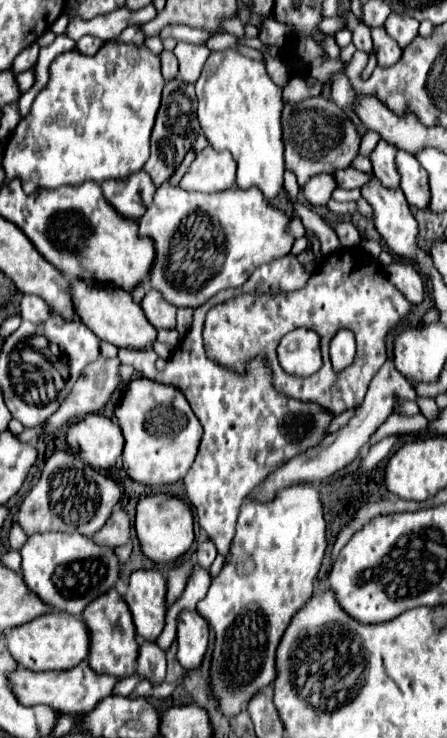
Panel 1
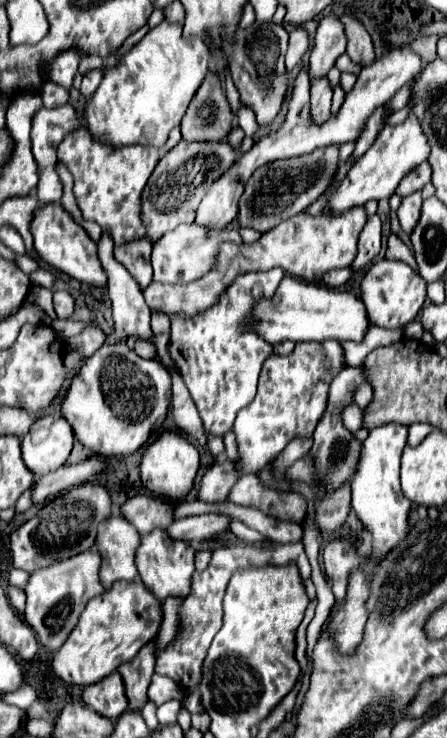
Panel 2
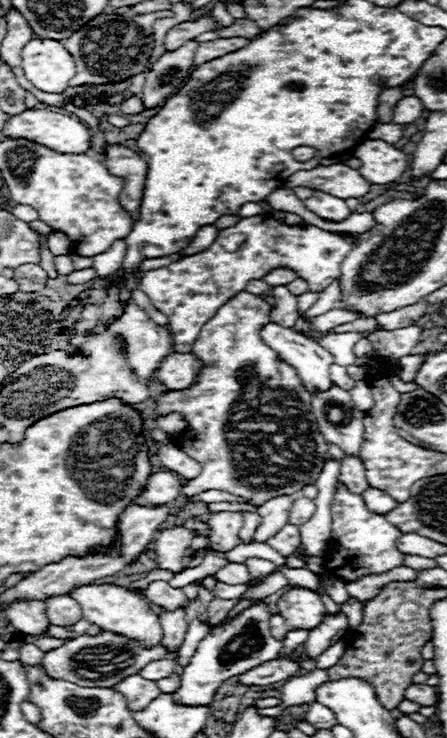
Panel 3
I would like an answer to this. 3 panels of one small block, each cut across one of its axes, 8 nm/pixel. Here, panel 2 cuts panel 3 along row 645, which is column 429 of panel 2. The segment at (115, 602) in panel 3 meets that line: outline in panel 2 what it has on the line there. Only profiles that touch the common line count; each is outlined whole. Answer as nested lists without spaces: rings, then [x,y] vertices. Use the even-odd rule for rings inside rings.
[[[408,116],[402,124],[390,126],[386,124],[380,136],[376,138],[374,146],[350,168],[348,176],[340,184],[340,188],[332,194],[332,200],[328,202],[326,212],[344,212],[352,206],[366,204],[368,200],[382,200],[390,198],[394,190],[398,188],[400,180],[410,174],[416,166],[426,162],[430,156],[430,144],[424,136],[424,130],[420,126],[420,120],[416,116]]]

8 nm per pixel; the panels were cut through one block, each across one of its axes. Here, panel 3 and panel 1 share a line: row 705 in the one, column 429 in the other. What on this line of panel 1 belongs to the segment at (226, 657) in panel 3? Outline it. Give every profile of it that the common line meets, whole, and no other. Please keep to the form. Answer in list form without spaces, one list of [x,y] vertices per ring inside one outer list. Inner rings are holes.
[[[398,150],[396,164],[398,164],[398,172],[402,176],[400,188],[402,188],[408,204],[416,206],[420,210],[428,210],[430,208],[428,172],[424,172],[424,168],[420,168],[418,160],[404,150]]]

